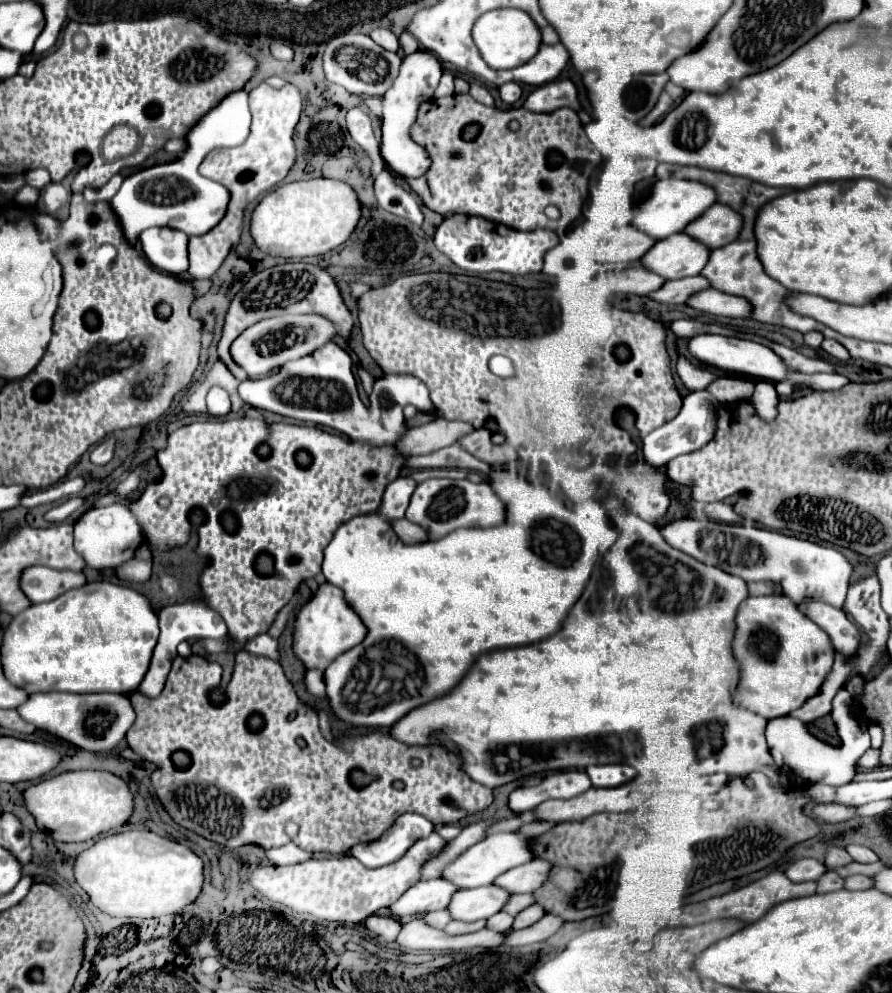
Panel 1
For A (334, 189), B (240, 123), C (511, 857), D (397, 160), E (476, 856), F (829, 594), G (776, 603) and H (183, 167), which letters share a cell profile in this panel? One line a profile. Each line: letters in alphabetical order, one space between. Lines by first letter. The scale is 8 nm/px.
A
B H
C E
D
F
G

